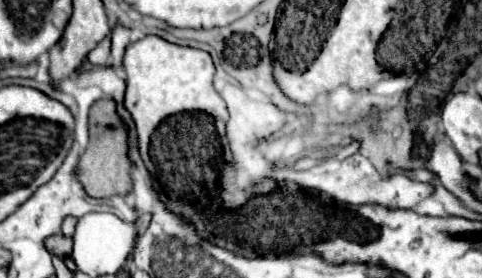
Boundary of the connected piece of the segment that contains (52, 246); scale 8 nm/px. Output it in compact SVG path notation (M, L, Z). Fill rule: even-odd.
M53 235L49 239L45 239L45 247L47 251L55 253L57 257L69 257L71 253L71 245L73 245L73 239L71 237L65 237L65 235Z

